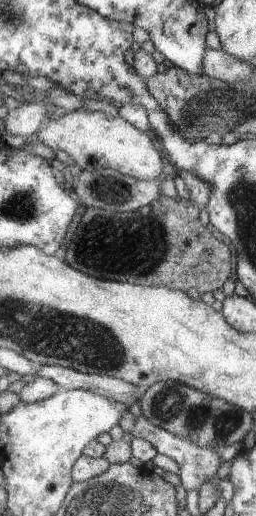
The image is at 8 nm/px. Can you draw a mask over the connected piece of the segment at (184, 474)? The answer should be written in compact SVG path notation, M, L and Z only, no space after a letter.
M127 406L125 408L127 408L127 412L125 412L123 420L119 420L119 426L123 431L132 434L133 437L141 437L148 440L159 452L164 451L165 454L171 457L180 468L178 476L185 490L198 491L204 484L209 482L210 478L217 476L217 471L221 463L223 463L220 458L221 452L193 444L193 442L189 442L188 440L183 440L183 438L175 436L172 432L151 424L143 415L134 416L129 412Z

